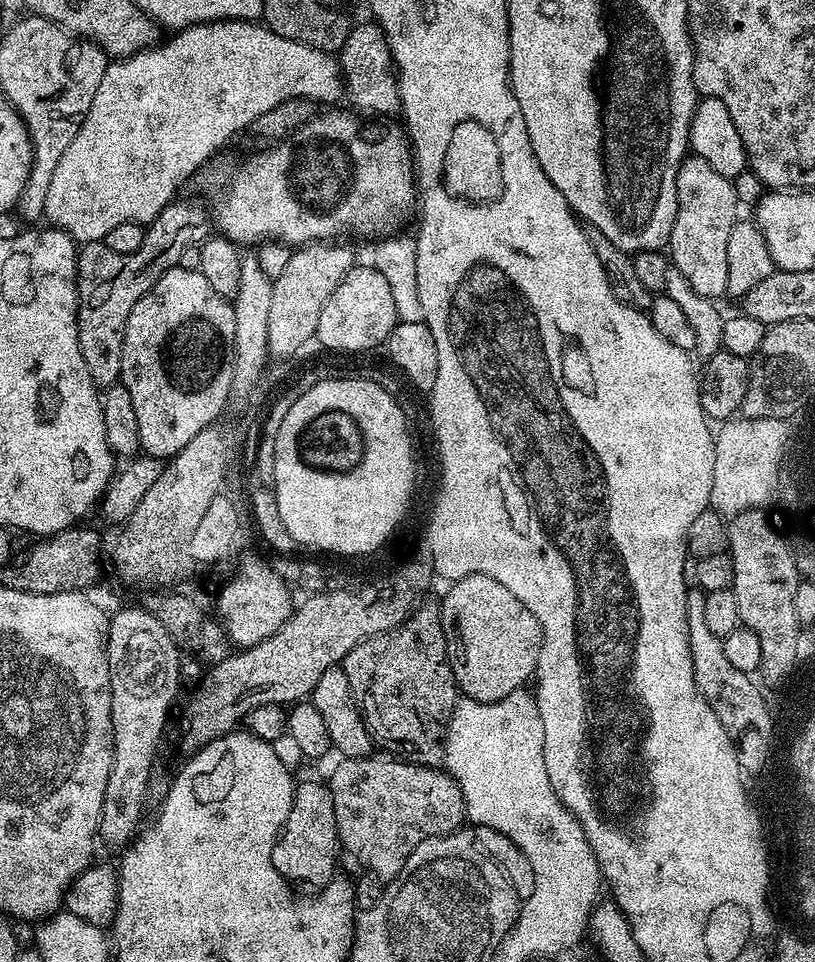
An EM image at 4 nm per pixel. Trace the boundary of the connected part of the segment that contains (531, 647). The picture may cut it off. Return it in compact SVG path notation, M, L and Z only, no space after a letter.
M486 574L461 576L451 585L440 604L440 621L448 636L448 661L452 663L456 687L463 695L480 702L494 702L506 694L519 692L533 679L538 666L538 656L544 645L544 634L538 618L494 578Z

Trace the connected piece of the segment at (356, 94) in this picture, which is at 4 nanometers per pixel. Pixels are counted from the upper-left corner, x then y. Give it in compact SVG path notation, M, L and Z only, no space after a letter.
M357 23L338 54L338 63L345 82L345 99L348 98L354 109L380 116L392 116L400 112L400 88L392 67L392 55L378 24Z

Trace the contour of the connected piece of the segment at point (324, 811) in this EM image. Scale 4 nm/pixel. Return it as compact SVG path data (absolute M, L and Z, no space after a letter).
M297 785L293 791L290 814L287 815L281 835L277 837L271 850L271 862L274 863L274 868L289 883L302 882L324 888L335 877L336 852L339 853L339 850L333 798L327 785Z

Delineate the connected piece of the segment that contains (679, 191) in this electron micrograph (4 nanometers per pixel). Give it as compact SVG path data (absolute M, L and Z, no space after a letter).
M695 154L685 156L676 179L676 217L666 248L671 263L687 276L690 286L694 286L698 294L720 298L728 291L726 246L730 242L730 230L738 219L736 211L735 183L718 174L706 158Z

